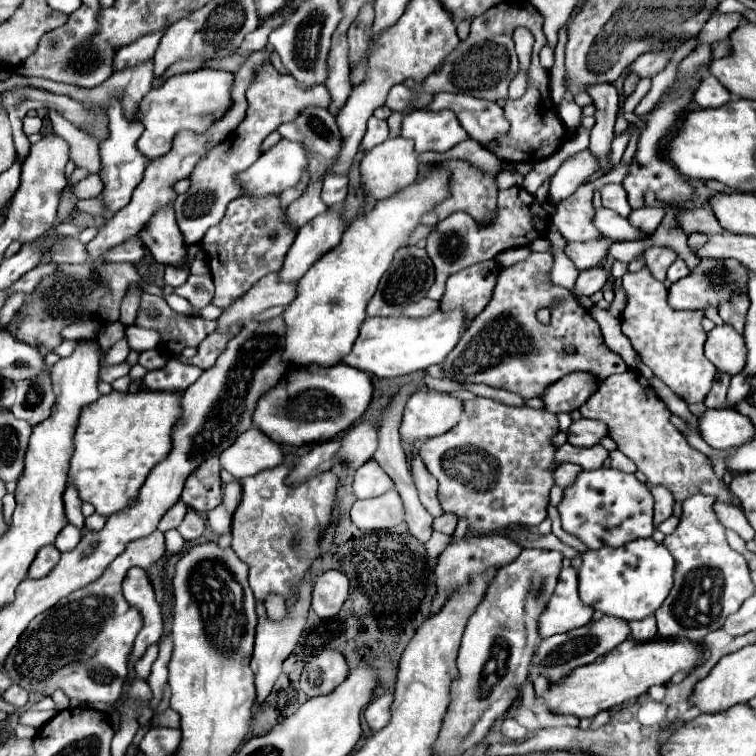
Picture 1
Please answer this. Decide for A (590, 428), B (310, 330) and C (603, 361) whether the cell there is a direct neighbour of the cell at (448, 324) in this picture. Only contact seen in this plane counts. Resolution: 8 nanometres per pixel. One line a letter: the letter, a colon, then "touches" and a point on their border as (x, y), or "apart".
A: apart
B: touches (355, 340)
C: touches (454, 346)

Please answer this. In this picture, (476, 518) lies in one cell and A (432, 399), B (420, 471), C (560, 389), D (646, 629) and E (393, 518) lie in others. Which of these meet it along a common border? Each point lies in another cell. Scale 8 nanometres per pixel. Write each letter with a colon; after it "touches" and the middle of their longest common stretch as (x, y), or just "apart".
A: touches (451, 427)
B: touches (434, 479)
C: touches (549, 411)
D: apart
E: apart

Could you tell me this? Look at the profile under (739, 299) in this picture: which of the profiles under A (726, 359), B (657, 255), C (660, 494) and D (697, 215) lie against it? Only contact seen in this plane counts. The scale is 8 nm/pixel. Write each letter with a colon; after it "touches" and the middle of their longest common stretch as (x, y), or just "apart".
A: touches (734, 328)
B: apart
C: apart
D: apart

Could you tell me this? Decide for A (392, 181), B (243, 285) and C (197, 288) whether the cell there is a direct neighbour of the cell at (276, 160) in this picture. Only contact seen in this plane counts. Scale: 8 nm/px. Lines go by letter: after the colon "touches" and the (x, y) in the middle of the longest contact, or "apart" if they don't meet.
A: apart
B: touches (261, 197)
C: apart

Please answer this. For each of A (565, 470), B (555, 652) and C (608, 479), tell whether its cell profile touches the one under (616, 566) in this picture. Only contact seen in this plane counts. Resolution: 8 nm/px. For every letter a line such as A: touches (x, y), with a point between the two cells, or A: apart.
A: apart
B: touches (617, 617)
C: touches (619, 545)

